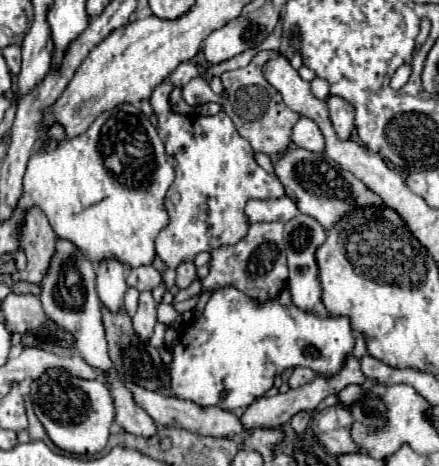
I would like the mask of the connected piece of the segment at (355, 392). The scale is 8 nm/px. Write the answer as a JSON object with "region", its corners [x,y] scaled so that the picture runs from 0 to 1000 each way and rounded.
{"region":[[[795,826],[795,830],[786,830],[781,839],[772,839],[772,861],[777,861],[781,869],[800,869],[800,865],[809,865],[827,843],[836,843],[836,839],[827,839],[818,826]]]}

